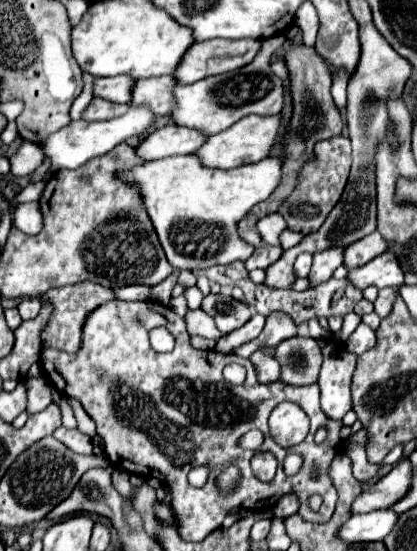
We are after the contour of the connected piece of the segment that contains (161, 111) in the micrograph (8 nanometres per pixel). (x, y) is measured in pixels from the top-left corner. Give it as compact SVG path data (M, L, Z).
M172 75L140 79L134 83L130 105L146 105L158 117L168 119L168 113L174 107L174 99L172 99L174 87L176 87L176 79Z

